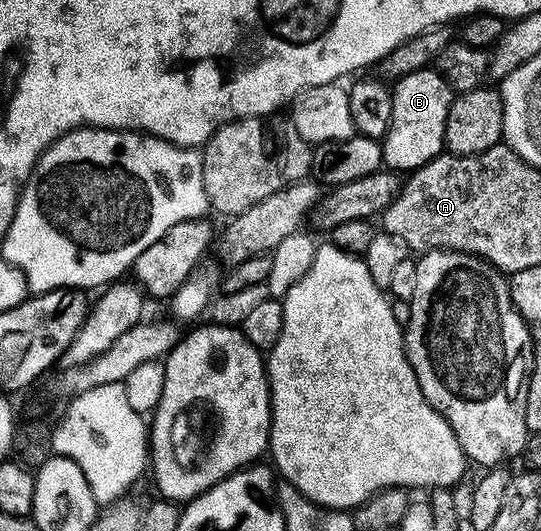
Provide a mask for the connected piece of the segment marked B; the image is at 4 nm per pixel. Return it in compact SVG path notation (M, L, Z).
M426 68L398 78L391 90L393 107L389 131L381 148L384 165L394 172L412 172L445 150L445 125L455 91L436 69Z

